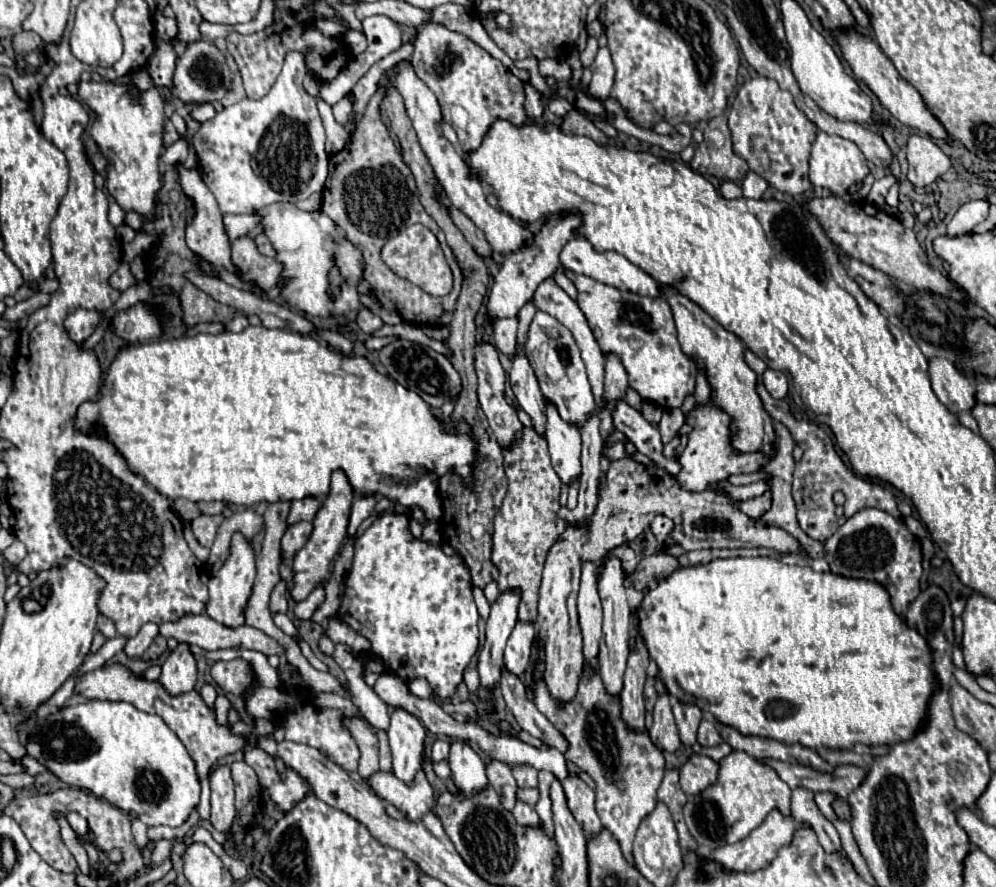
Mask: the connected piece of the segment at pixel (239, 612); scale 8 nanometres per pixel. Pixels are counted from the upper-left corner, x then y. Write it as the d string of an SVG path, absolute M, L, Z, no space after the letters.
M234 533L232 543L230 543L230 555L228 555L226 563L208 581L210 601L208 601L206 613L212 619L216 619L218 623L224 623L228 627L244 625L244 603L248 603L248 595L250 595L252 583L254 583L254 575L256 575L256 563L254 563L252 541L246 539L242 533Z

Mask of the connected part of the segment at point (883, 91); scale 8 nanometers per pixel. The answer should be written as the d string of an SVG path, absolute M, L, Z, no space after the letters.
M834 31L832 35L834 35L834 39L840 43L840 49L842 49L846 61L850 63L854 75L860 77L860 79L872 89L872 93L880 99L880 103L882 103L898 121L902 121L904 125L910 125L910 127L914 127L914 129L918 129L918 131L922 131L922 133L928 133L932 139L950 139L950 135L946 133L944 125L930 113L930 109L928 109L928 105L924 103L922 95L920 95L908 81L904 81L904 79L898 75L896 67L894 67L892 61L882 53L882 49L878 47L878 43L866 39L866 37L860 35L858 31Z

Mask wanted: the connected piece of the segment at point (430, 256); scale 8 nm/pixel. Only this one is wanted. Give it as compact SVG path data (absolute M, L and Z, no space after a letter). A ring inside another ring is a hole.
M410 225L396 237L392 237L380 251L382 261L388 265L390 271L394 271L402 279L412 279L418 287L422 287L430 295L448 295L452 289L452 273L446 265L446 259L442 255L440 243L434 237L430 229L424 225ZM400 253L400 257L398 257Z

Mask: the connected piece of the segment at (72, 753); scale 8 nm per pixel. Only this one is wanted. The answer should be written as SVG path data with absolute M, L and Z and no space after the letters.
M90 701L74 707L60 707L48 717L30 715L14 727L18 743L26 749L26 755L42 763L62 783L78 789L86 789L96 797L112 803L114 807L136 815L146 825L182 825L192 809L200 801L200 781L192 757L180 743L180 739L168 729L162 717L144 713L124 701Z

